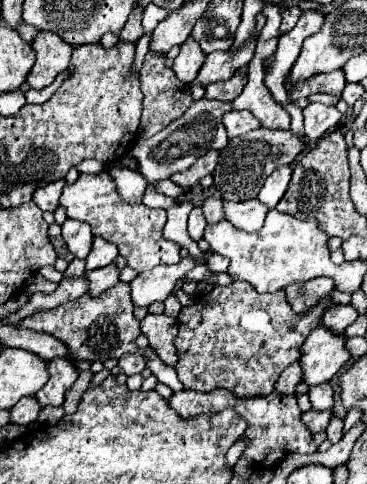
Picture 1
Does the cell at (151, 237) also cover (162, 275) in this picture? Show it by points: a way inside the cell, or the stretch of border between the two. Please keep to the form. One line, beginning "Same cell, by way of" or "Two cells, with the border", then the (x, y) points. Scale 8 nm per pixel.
Two cells, with the border (138, 273), (143, 273), (147, 270), (152, 270), (153, 268), (156, 268), (160, 265), (173, 265), (179, 263), (182, 257)

